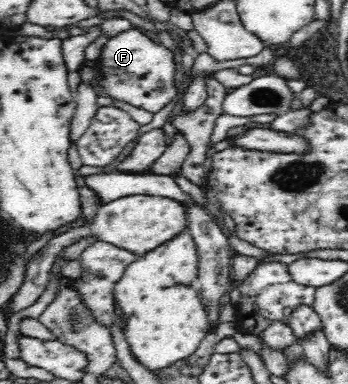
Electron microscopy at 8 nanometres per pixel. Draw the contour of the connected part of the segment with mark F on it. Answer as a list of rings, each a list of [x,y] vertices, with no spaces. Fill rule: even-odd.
[[[134,27],[109,39],[100,56],[80,70],[80,79],[98,97],[110,97],[148,113],[158,113],[178,97],[176,71],[174,51],[152,35]]]

